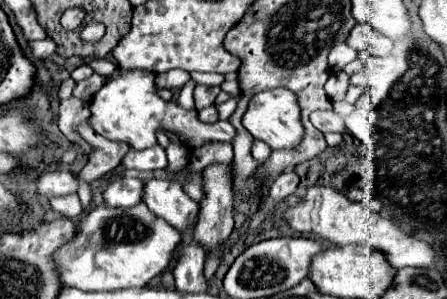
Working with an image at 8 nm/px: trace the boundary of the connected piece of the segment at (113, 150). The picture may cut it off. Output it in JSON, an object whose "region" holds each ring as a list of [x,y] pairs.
{"region":[[[86,121],[78,127],[78,131],[94,147],[94,151],[88,157],[88,163],[80,171],[80,179],[86,181],[86,183],[96,181],[104,173],[116,169],[120,165],[120,159],[130,151],[130,147],[126,143],[114,143],[114,141],[108,141],[104,137],[96,135]]]}

